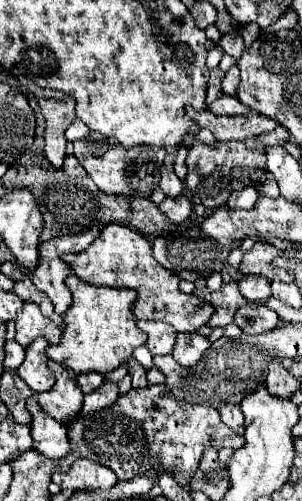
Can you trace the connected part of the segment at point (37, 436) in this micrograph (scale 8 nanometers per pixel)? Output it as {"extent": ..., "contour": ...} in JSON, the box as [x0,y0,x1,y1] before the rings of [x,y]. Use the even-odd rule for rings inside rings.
{"extent":[27,396,69,458],"contour":[[[35,396],[27,400],[27,410],[33,416],[31,422],[31,436],[33,448],[47,458],[63,458],[69,454],[69,438],[65,424],[53,420],[45,410],[41,410]]]}

